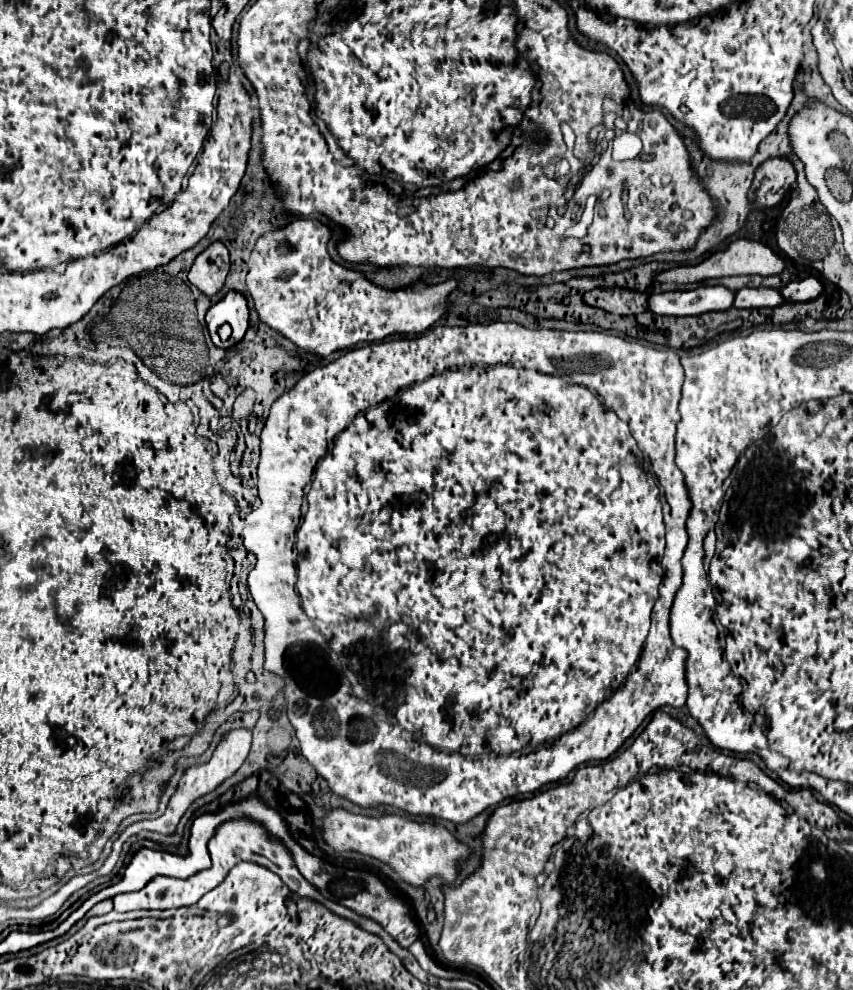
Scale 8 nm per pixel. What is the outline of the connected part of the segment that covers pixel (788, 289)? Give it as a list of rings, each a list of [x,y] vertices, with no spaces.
[[[810,276],[810,278],[782,286],[780,292],[786,298],[786,302],[808,302],[808,300],[818,298],[824,292],[824,284],[820,278]]]

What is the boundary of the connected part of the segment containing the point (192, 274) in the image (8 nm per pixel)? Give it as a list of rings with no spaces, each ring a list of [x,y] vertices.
[[[212,242],[202,254],[196,256],[188,272],[188,280],[200,292],[214,296],[222,290],[228,270],[230,270],[228,248],[222,242]]]

